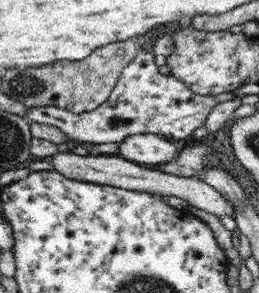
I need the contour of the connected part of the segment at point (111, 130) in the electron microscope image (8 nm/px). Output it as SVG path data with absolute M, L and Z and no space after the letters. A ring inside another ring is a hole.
M140 51L125 67L112 88L107 101L88 113L75 115L55 106L28 108L29 123L56 127L70 140L82 144L123 144L137 134L154 134L168 140L183 140L193 135L194 130L206 125L211 110L218 105L216 97L199 96L180 78L158 72L154 53Z

